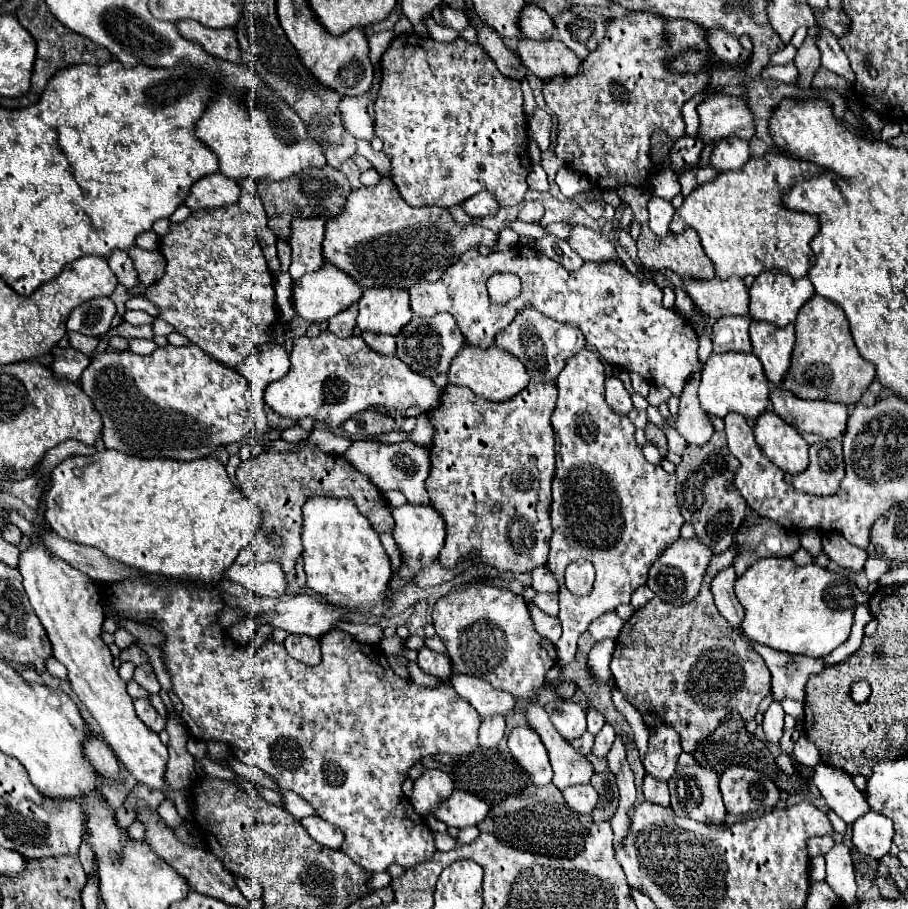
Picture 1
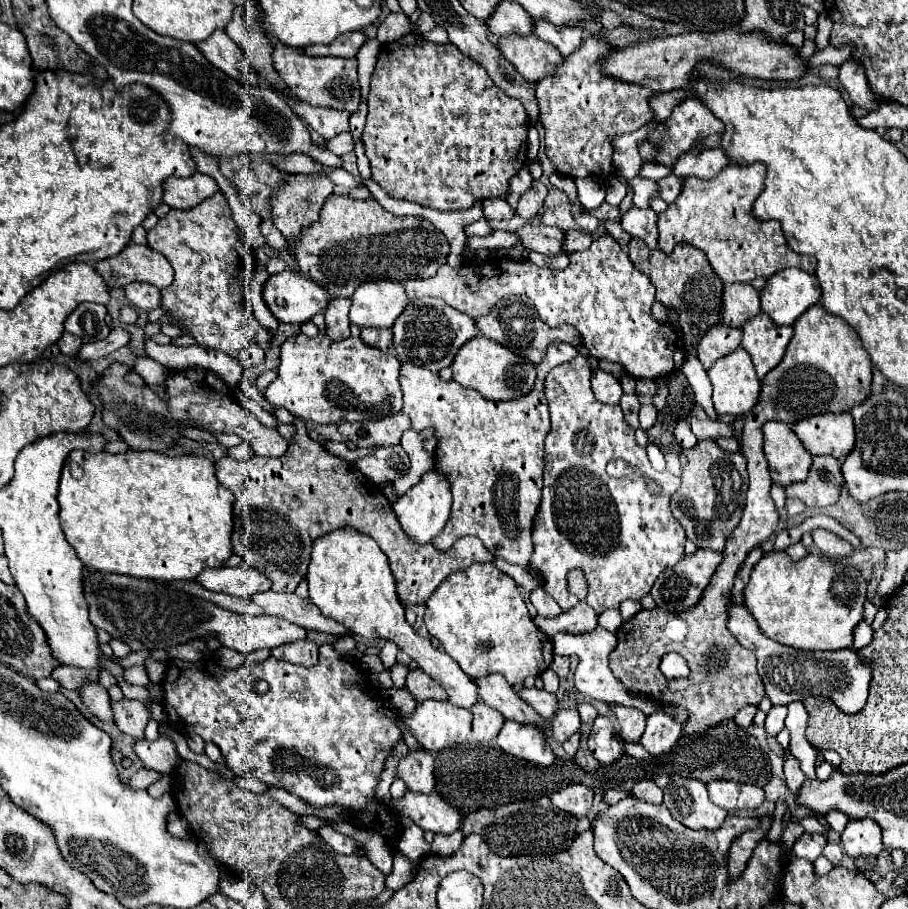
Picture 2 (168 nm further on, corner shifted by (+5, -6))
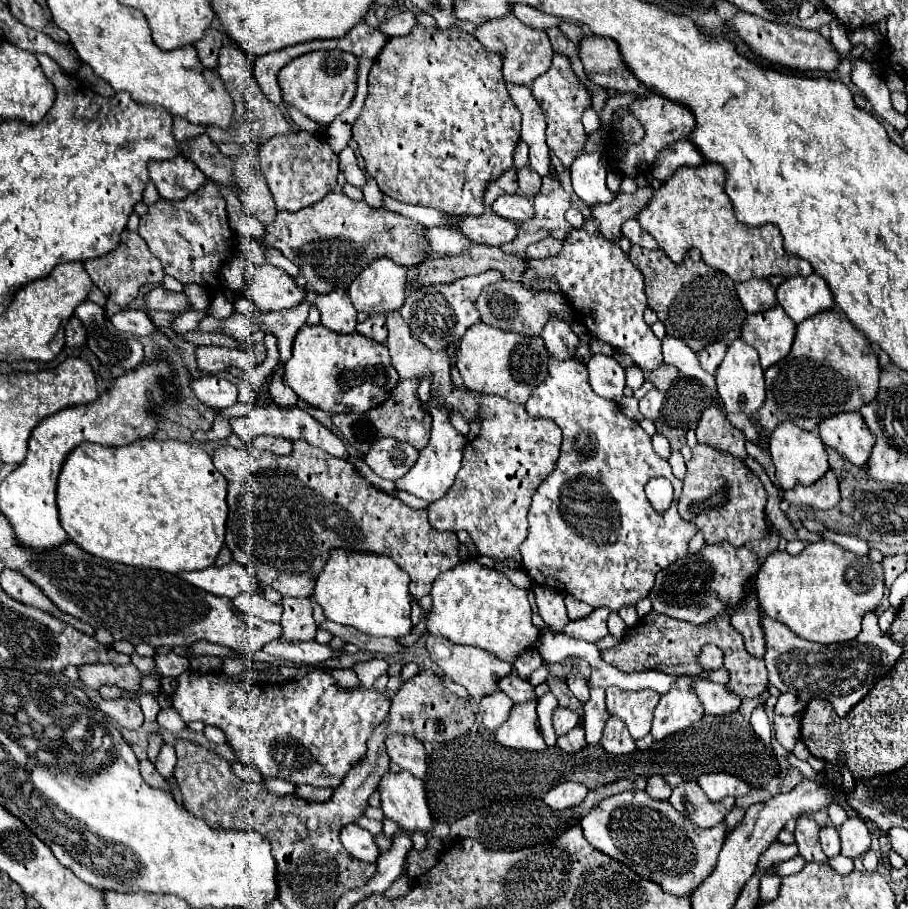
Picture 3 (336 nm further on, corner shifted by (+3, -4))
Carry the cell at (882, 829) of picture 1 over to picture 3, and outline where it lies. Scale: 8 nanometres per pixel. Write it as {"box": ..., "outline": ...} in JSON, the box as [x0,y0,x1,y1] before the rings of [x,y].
{"box":[839,818,871,858],"outline":[[[847,818],[839,830],[841,854],[849,858],[863,856],[871,846],[871,832],[861,818]]]}

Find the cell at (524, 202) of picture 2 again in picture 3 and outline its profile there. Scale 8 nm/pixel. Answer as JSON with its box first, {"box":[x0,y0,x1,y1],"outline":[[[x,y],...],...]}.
{"box":[517,166,541,198],"outline":[[[523,166],[517,170],[517,176],[519,176],[521,192],[529,198],[535,198],[541,190],[541,178],[537,176],[537,172],[533,172],[529,166]]]}

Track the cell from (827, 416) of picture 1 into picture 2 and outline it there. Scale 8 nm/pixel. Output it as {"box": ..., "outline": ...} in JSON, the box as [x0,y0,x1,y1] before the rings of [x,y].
{"box":[793,412,855,460],"outline":[[[849,412],[809,416],[797,422],[793,430],[813,456],[831,454],[843,460],[855,444],[855,424]]]}

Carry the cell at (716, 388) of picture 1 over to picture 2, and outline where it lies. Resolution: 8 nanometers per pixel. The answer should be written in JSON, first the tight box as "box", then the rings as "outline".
{"box":[707,346,761,416],"outline":[[[741,346],[729,356],[719,358],[707,374],[713,382],[713,404],[717,414],[743,416],[757,404],[761,382],[751,356]]]}

